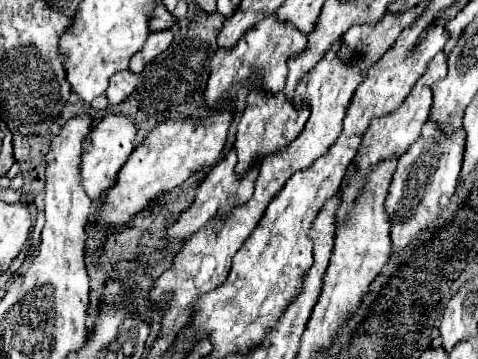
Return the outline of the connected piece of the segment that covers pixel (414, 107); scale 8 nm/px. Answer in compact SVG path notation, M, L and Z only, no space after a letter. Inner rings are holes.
M440 51L428 65L426 73L418 79L418 83L412 87L410 91L410 97L406 97L406 101L392 113L384 115L384 117L374 117L370 121L370 127L366 131L366 137L364 137L364 143L362 147L358 149L358 155L356 155L356 163L358 163L358 169L362 167L368 167L370 163L378 163L378 161L384 161L386 157L400 157L402 153L406 153L406 149L420 137L420 129L422 125L426 123L428 119L428 113L430 113L430 105L432 105L432 85L436 81L440 81L444 75L448 73L448 61L446 61L446 55L444 51Z

